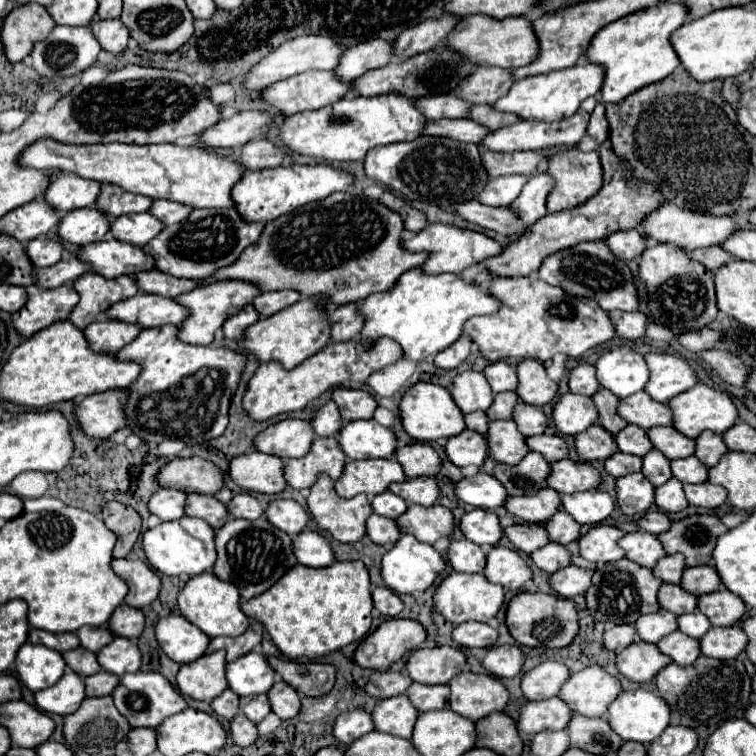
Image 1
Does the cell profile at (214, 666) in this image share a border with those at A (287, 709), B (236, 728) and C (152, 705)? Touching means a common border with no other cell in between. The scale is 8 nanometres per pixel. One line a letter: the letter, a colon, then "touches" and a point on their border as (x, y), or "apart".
A: apart
B: apart
C: touches (180, 692)

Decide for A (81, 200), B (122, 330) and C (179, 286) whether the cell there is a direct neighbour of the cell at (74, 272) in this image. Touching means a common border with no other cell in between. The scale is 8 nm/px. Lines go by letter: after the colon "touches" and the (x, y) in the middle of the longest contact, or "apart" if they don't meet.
A: apart
B: apart
C: apart

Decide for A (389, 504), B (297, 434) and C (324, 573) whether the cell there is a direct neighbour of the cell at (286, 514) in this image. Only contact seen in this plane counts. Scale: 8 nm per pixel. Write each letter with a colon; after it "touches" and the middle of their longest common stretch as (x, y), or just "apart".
A: apart
B: apart
C: apart

